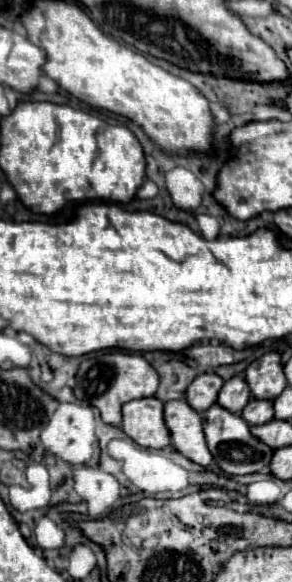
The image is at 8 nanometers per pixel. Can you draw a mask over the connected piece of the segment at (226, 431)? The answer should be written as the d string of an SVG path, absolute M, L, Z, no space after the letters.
M215 403L213 407L209 407L203 413L203 431L205 431L207 445L209 445L209 451L213 453L215 463L219 465L221 471L225 471L229 475L259 473L265 467L269 467L269 463L273 459L275 449L271 449L269 445L263 445L263 441L253 437L251 425L239 413L231 413L225 407L221 407L219 403Z

